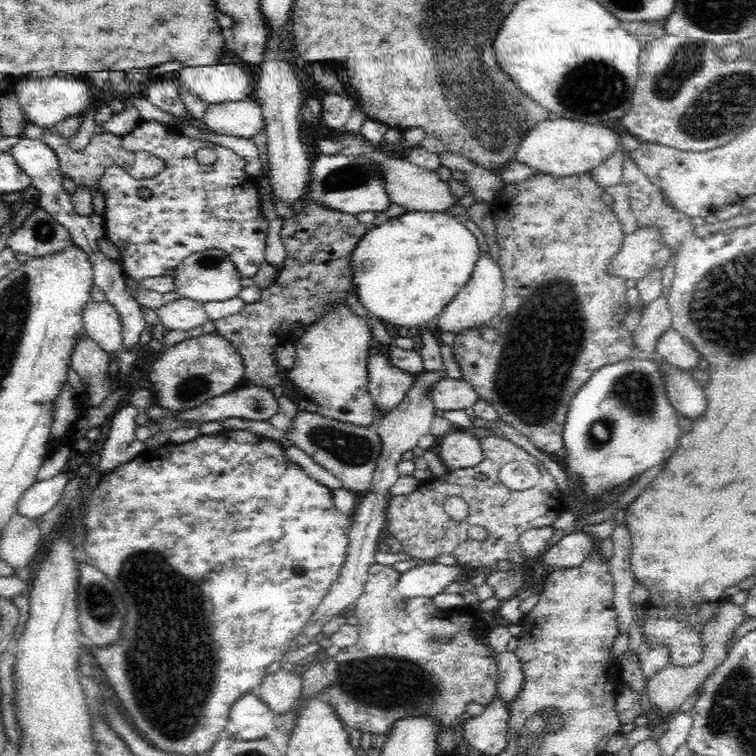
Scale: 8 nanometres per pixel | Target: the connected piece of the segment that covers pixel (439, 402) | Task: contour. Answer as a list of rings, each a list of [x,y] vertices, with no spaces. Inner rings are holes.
[[[442,377],[438,382],[435,382],[429,390],[429,400],[433,402],[435,410],[462,410],[470,408],[479,399],[479,394],[474,390],[474,387],[464,381],[464,379],[453,379]]]

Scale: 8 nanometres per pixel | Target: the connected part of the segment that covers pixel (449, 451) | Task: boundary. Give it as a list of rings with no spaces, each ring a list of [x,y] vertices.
[[[463,430],[446,435],[437,456],[440,461],[443,460],[447,472],[460,467],[478,466],[484,460],[480,439],[474,433]]]

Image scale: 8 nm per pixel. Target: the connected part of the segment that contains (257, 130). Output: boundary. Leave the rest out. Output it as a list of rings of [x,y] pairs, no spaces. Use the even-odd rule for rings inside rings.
[[[250,98],[210,105],[202,122],[206,123],[215,134],[248,139],[256,134],[265,134],[260,106]]]

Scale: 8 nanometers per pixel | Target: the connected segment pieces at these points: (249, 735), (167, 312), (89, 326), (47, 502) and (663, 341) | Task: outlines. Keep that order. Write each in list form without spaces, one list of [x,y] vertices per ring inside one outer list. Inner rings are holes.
[[[250,692],[243,694],[231,706],[226,731],[232,739],[253,741],[267,737],[275,726],[274,711],[258,697],[257,692]]]
[[[180,297],[154,310],[166,330],[192,330],[204,325],[208,320],[203,303]]]
[[[88,301],[82,307],[85,334],[107,353],[114,353],[123,346],[122,322],[108,301]]]
[[[63,471],[48,480],[36,481],[20,498],[17,512],[31,520],[50,512],[60,502],[68,481]]]
[[[672,328],[666,329],[660,338],[657,338],[655,350],[666,362],[688,373],[691,368],[697,368],[702,357],[684,336]]]

